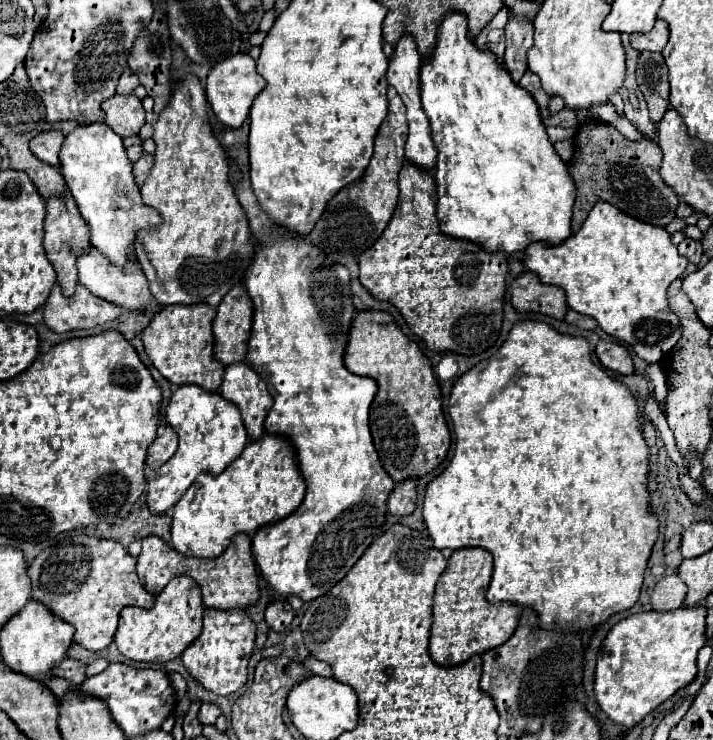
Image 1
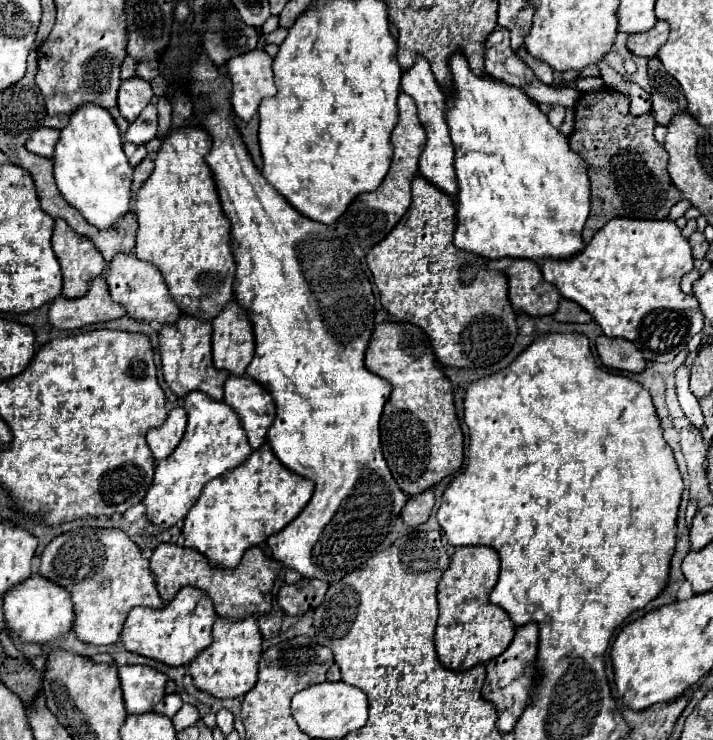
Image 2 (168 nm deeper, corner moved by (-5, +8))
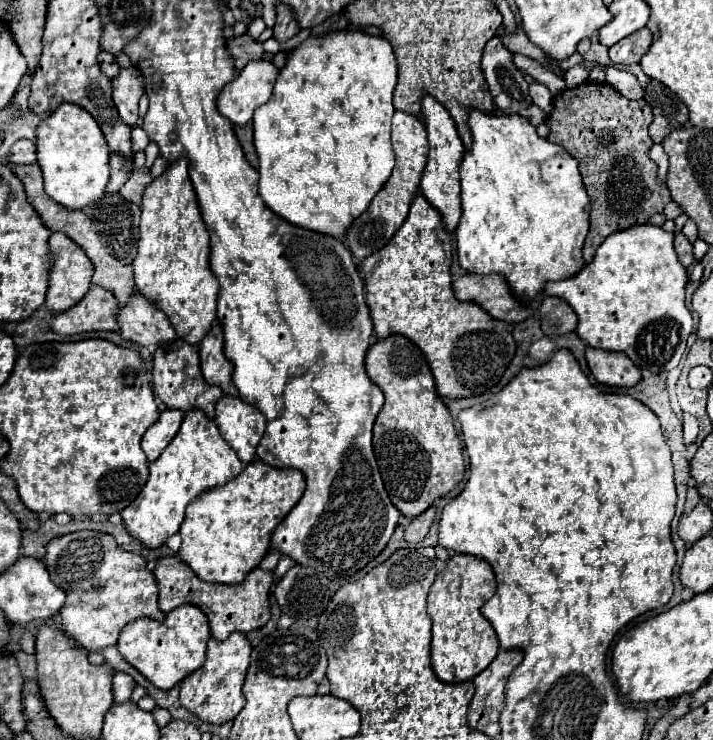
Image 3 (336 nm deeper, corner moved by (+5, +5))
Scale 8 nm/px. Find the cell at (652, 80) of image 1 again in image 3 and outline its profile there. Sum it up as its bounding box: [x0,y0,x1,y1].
[644,81,688,143]

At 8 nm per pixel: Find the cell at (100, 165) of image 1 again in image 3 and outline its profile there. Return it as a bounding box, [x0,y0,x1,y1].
[36,103,110,211]

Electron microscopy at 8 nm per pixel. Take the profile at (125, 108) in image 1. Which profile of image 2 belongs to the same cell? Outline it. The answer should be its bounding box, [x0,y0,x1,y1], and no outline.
[118,76,154,122]

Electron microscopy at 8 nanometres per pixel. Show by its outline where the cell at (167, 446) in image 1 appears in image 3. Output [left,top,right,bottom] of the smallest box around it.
[142,409,184,461]

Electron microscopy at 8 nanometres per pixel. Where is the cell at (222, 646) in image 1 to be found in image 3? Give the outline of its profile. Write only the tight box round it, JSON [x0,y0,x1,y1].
[180,633,252,723]

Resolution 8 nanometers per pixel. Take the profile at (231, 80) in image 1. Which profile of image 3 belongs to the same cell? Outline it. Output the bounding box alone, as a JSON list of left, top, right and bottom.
[218,59,278,125]

